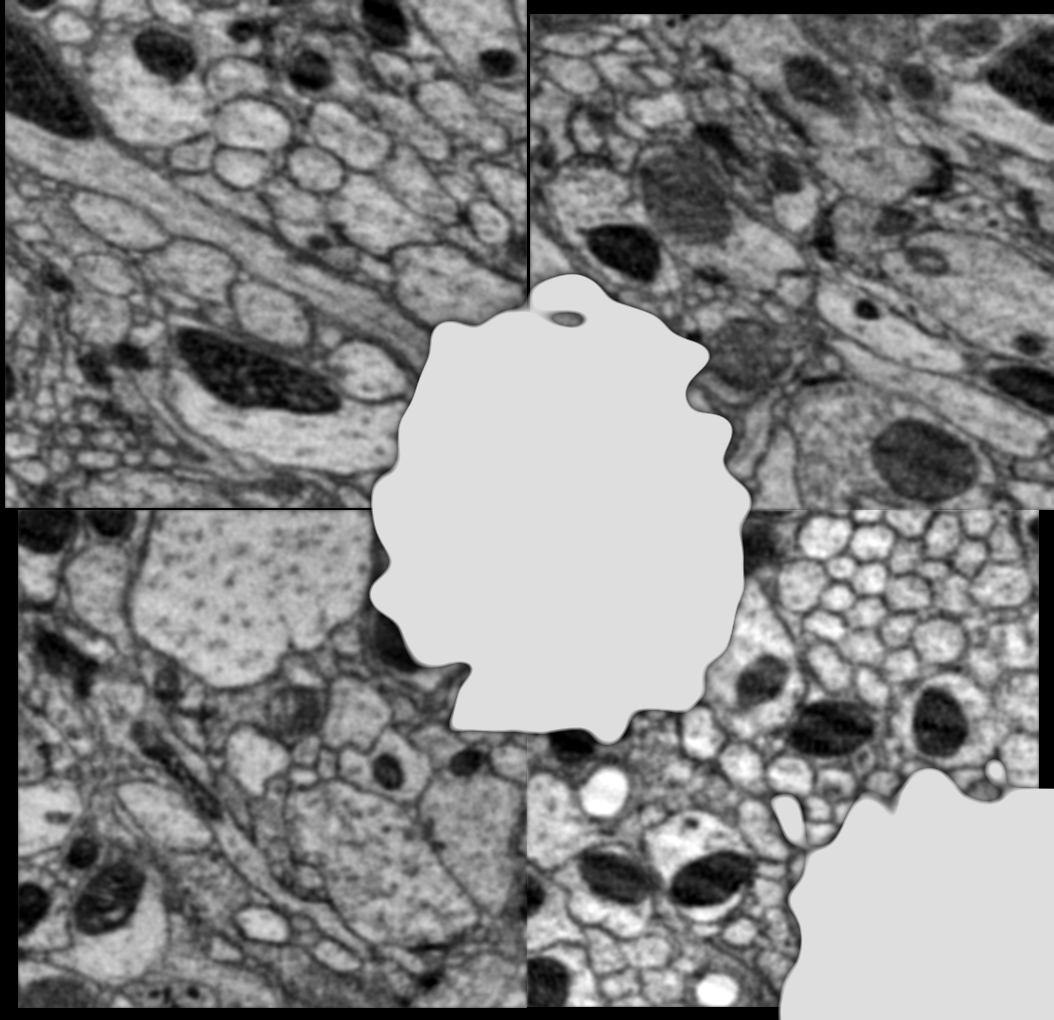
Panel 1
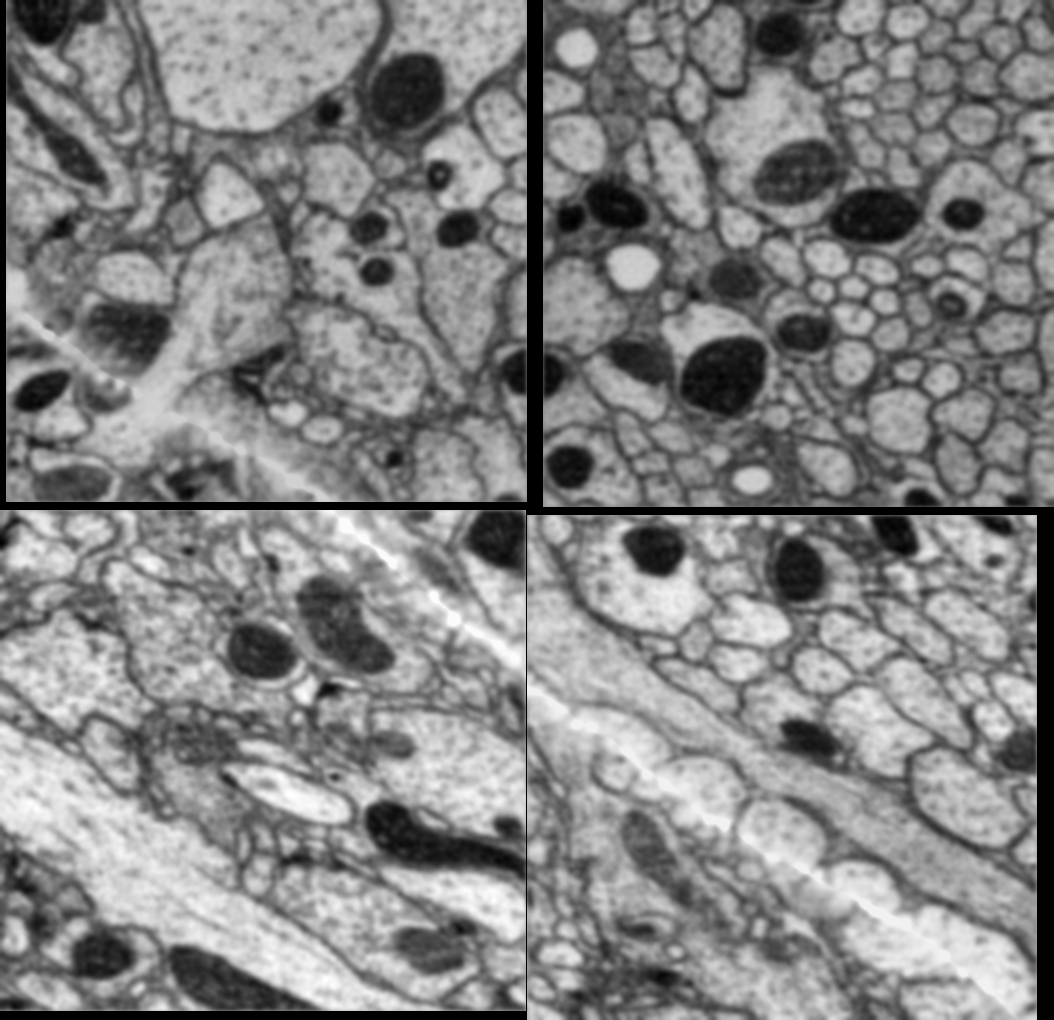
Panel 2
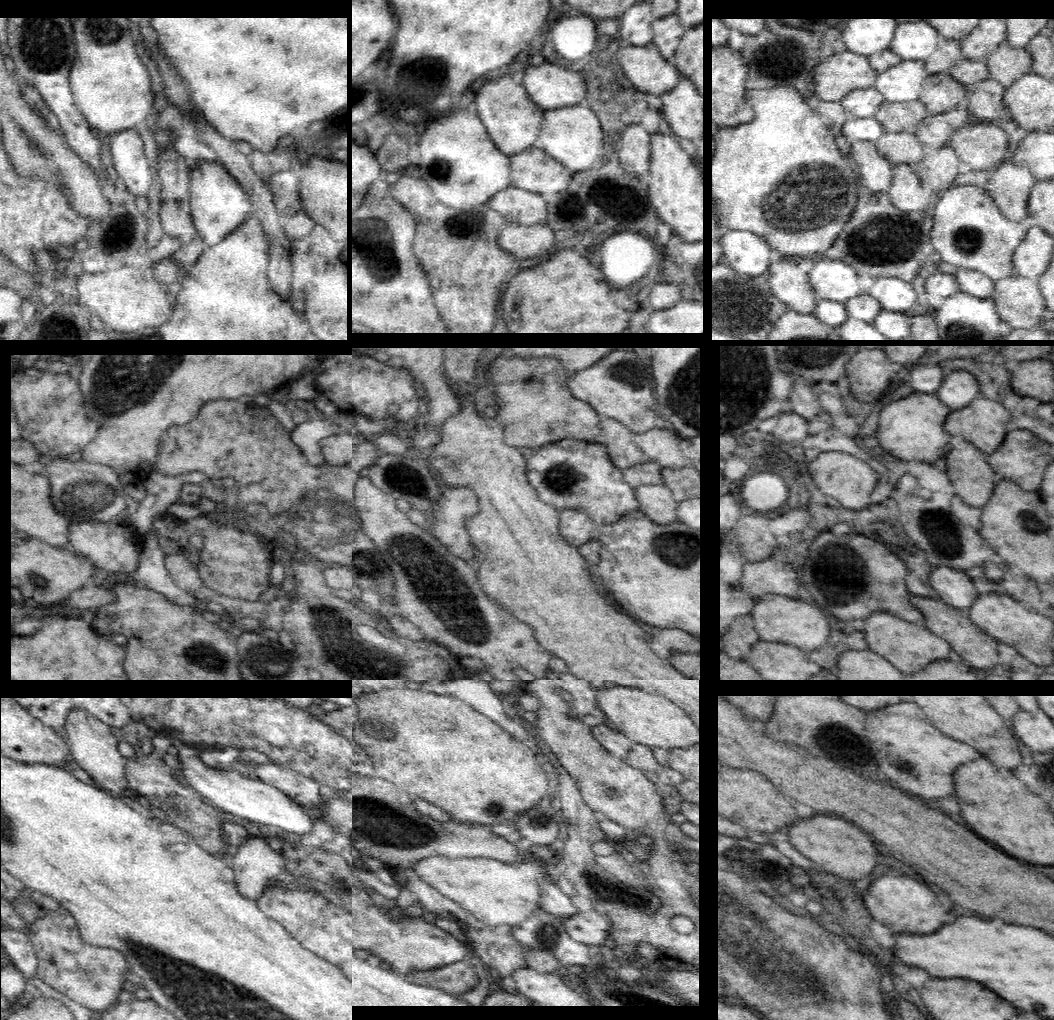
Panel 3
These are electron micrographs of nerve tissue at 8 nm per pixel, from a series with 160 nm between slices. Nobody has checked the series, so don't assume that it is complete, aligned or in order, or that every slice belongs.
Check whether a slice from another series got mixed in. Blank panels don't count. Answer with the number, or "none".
none

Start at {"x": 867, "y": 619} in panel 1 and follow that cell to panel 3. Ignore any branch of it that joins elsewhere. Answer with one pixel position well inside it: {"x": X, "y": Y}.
{"x": 896, "y": 117}

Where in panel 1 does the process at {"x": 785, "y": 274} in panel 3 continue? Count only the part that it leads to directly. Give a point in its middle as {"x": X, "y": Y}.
{"x": 741, "y": 762}

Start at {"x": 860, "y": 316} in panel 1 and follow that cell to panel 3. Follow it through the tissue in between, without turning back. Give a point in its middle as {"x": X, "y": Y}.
{"x": 235, "y": 793}

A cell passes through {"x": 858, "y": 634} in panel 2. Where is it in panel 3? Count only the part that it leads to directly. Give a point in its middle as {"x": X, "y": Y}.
{"x": 910, "y": 649}

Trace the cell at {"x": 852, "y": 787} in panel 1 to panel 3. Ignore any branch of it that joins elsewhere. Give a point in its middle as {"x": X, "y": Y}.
{"x": 895, "y": 295}

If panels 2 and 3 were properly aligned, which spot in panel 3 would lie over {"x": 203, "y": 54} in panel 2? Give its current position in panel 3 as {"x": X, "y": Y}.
{"x": 201, "y": 85}

